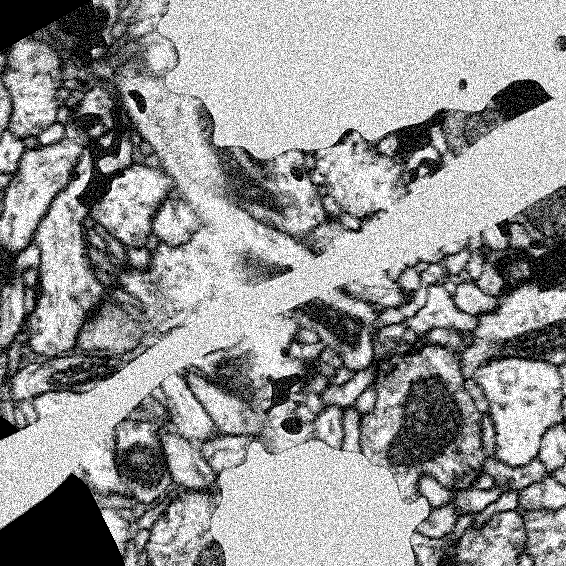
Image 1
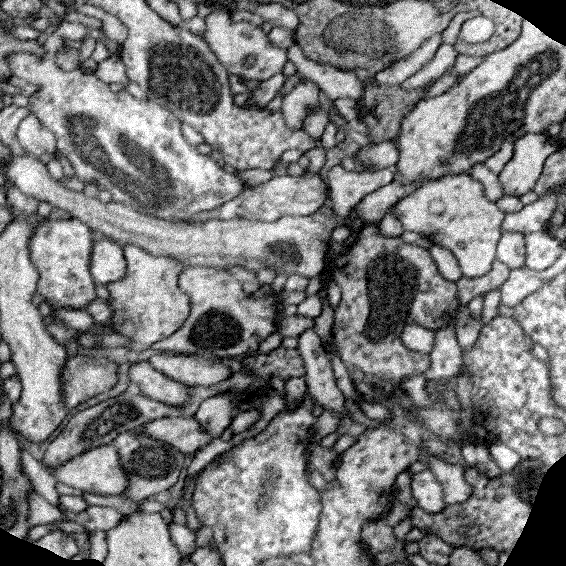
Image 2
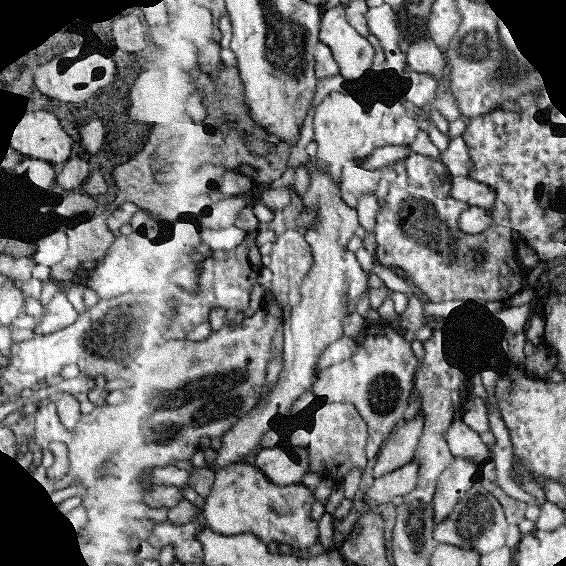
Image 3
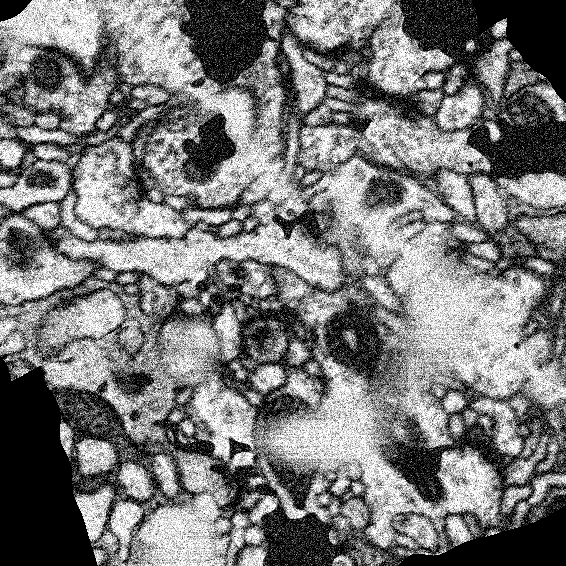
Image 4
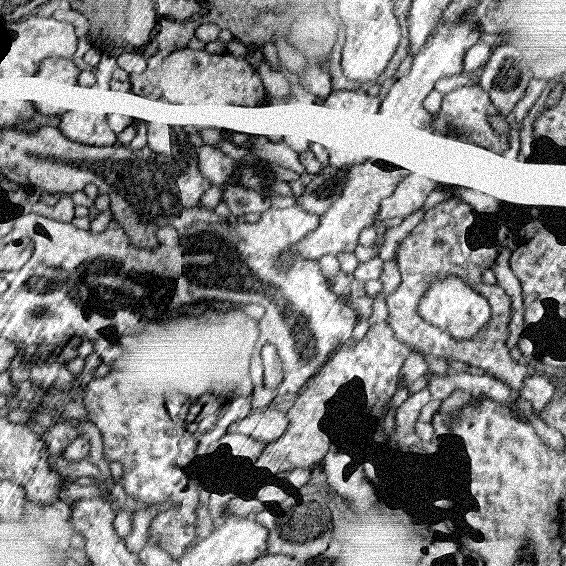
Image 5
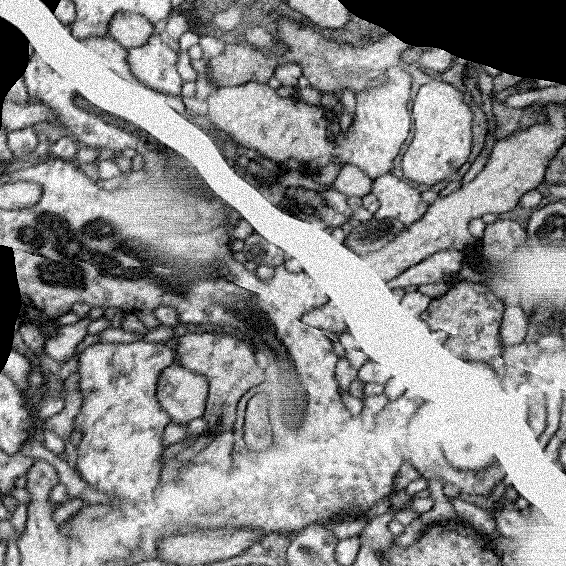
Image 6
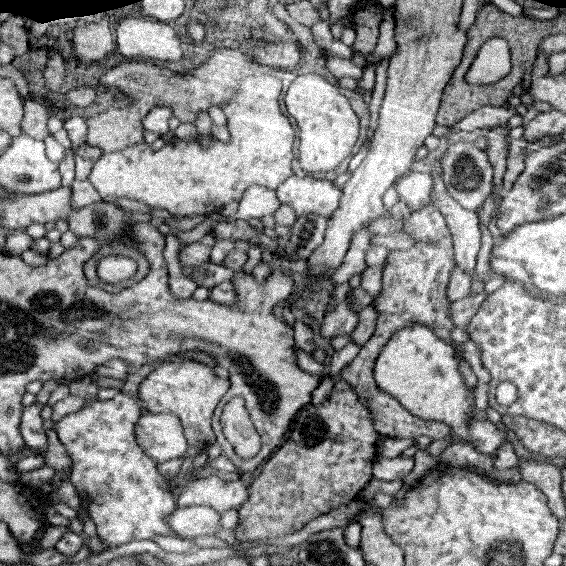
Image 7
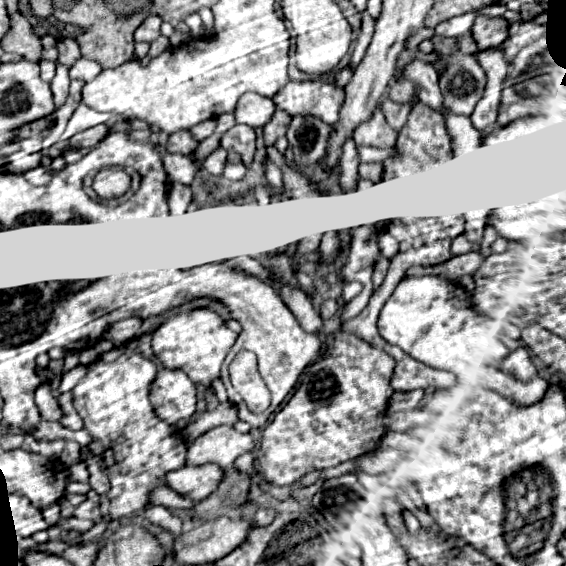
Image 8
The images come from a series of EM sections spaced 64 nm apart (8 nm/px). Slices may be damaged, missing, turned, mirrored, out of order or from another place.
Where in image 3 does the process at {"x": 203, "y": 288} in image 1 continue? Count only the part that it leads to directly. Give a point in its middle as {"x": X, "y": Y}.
{"x": 335, "y": 435}

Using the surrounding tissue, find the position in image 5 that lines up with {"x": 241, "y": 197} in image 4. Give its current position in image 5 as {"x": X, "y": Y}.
{"x": 390, "y": 265}

